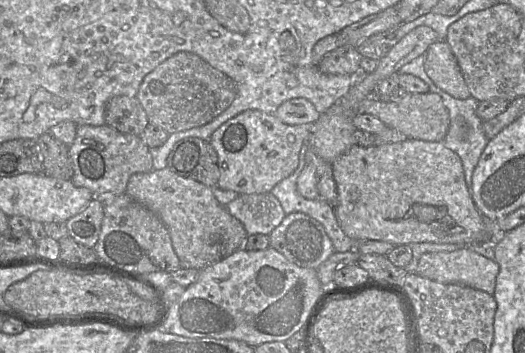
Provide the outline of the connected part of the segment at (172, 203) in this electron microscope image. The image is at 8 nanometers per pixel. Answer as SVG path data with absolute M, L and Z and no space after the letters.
M168 168L132 175L127 185L126 194L155 213L165 224L169 231L174 251L179 258L181 268L201 270L207 265L228 257L236 250L241 249L248 237L243 224L233 217L226 207L221 205L216 199L214 188L179 176Z

